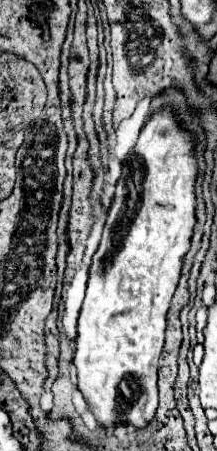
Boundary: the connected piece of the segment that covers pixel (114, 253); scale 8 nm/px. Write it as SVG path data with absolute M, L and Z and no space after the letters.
M165 105L145 123L131 155L123 161L123 173L115 185L115 197L107 211L109 217L103 237L89 269L87 295L79 313L77 349L73 357L79 377L77 387L101 427L111 423L133 423L135 427L143 427L155 415L157 369L165 337L165 315L177 289L177 281L181 279L183 259L191 247L193 227L197 223L195 183L199 165L195 149L195 133L181 123L173 105Z

